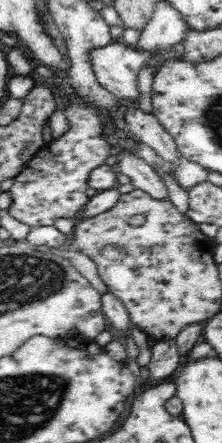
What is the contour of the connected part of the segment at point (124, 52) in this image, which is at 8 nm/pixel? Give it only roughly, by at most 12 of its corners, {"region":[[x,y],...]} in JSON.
{"region":[[119,40],[91,49],[101,87],[139,103],[137,75],[150,59]]}

